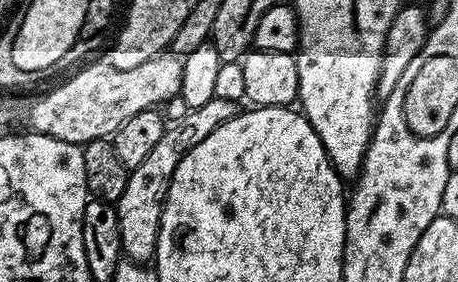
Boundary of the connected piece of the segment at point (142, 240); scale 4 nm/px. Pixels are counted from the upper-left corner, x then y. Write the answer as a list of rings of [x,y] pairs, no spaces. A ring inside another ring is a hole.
[[[214,97],[206,100],[202,108],[194,108],[185,113],[185,118],[177,126],[169,125],[162,132],[162,140],[154,144],[146,160],[138,164],[138,168],[130,171],[126,180],[126,188],[120,199],[114,203],[118,212],[118,232],[120,233],[120,249],[129,259],[148,264],[156,257],[156,245],[160,235],[160,221],[164,211],[164,201],[172,183],[178,164],[190,153],[214,128],[226,124],[238,113],[238,104],[234,100],[222,100]]]

